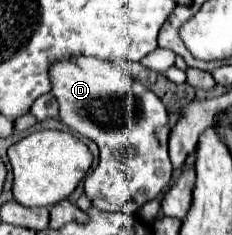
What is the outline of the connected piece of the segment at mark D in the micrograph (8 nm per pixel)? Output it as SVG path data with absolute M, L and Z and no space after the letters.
M71 55L53 61L49 67L49 79L53 83L51 95L59 103L59 119L83 137L93 139L101 153L97 169L85 179L85 195L101 211L123 211L127 215L135 215L147 201L155 199L171 181L173 169L167 155L167 137L171 127L167 121L165 105L153 91L131 79L119 63L103 61L97 57Z

